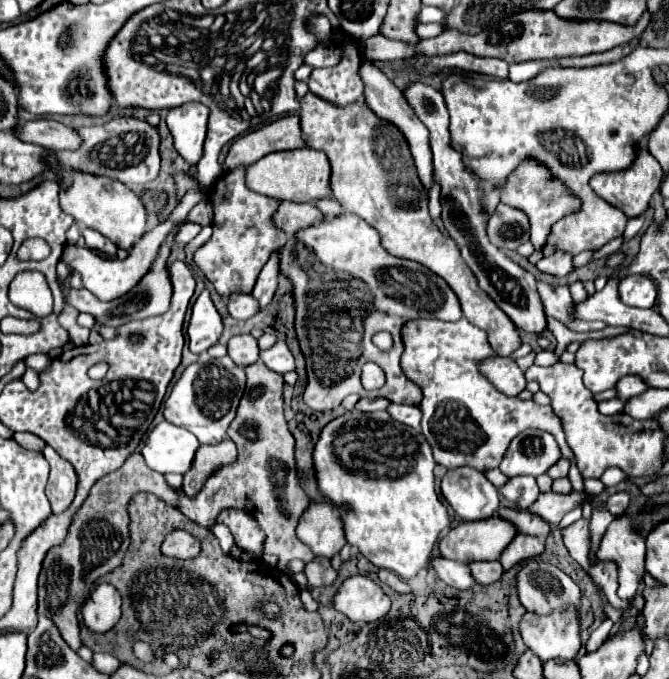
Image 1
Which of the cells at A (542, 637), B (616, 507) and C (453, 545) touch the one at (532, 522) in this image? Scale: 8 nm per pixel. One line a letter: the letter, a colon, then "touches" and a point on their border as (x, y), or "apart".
A: apart
B: apart
C: touches (509, 521)

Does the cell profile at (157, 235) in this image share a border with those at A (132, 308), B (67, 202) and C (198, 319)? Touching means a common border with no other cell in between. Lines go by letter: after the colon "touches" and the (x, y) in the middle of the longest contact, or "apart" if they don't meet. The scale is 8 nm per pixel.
A: touches (134, 285)
B: touches (137, 241)
C: apart

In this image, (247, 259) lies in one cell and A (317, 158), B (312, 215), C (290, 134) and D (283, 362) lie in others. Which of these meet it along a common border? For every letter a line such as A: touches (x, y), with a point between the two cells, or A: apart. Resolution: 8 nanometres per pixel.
A: touches (258, 191)
B: touches (276, 225)
C: touches (235, 167)
D: apart

